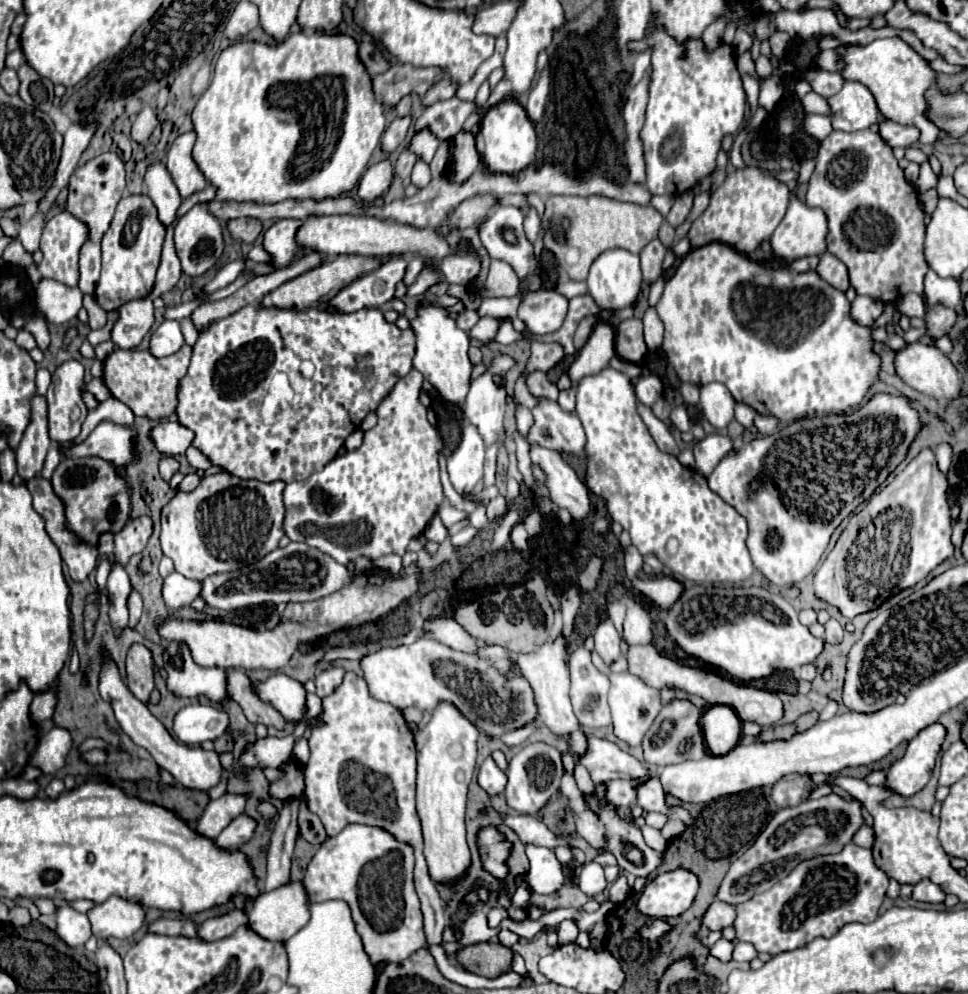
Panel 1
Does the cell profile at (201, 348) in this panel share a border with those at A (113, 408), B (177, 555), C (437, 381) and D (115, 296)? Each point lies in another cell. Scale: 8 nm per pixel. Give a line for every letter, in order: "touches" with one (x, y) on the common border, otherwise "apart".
A: apart
B: touches (251, 478)
C: touches (415, 345)
D: apart

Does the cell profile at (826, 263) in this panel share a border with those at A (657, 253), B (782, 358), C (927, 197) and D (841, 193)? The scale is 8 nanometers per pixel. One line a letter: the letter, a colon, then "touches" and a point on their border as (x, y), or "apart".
A: apart
B: touches (827, 282)
C: apart
D: touches (843, 263)

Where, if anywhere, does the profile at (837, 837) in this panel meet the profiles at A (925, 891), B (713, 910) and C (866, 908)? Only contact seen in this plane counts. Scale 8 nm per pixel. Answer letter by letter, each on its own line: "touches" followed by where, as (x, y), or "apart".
A: apart
B: touches (725, 902)
C: touches (791, 870)

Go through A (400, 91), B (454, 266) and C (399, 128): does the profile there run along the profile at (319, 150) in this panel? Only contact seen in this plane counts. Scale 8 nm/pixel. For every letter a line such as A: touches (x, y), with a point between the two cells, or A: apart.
A: touches (375, 95)
B: apart
C: touches (383, 132)

